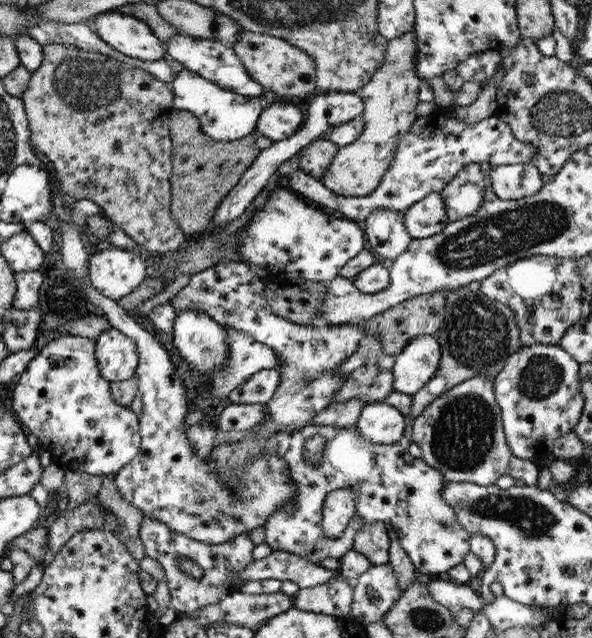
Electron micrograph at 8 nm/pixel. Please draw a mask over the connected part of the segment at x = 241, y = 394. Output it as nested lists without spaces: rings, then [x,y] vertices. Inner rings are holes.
[[[262,369],[238,385],[229,394],[229,400],[234,404],[265,404],[274,396],[278,386],[280,371]]]

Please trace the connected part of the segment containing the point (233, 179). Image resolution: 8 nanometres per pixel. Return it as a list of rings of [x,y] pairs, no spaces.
[[[180,109],[175,110],[172,117],[170,117],[170,134],[174,144],[173,216],[184,233],[196,237],[204,231],[211,230],[212,216],[214,216],[216,208],[219,208],[224,197],[238,184],[248,167],[260,155],[262,150],[256,145],[256,139],[259,135],[253,131],[248,136],[240,138],[240,140],[220,142],[206,136],[200,130],[200,124],[194,114]]]

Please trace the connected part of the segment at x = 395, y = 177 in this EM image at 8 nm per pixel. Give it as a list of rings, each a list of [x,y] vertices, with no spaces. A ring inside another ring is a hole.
[[[438,106],[438,108],[432,110],[430,114],[417,117],[412,127],[408,129],[408,133],[402,135],[402,138],[398,140],[398,145],[396,145],[396,150],[394,150],[394,156],[392,156],[392,161],[390,161],[390,165],[388,165],[388,169],[386,169],[382,181],[380,181],[380,186],[376,187],[376,190],[372,191],[369,195],[345,197],[334,194],[334,192],[322,184],[321,180],[306,174],[300,168],[284,176],[284,182],[290,186],[290,190],[302,194],[306,199],[310,199],[313,204],[322,206],[344,218],[363,223],[368,215],[372,214],[372,211],[378,209],[378,207],[404,213],[406,209],[410,208],[410,205],[422,200],[426,195],[434,191],[442,192],[442,189],[452,181],[452,177],[457,176],[458,171],[466,167],[467,164],[526,164],[530,163],[530,160],[536,156],[536,147],[530,142],[516,139],[512,134],[512,129],[503,119],[493,115],[475,124],[468,124],[464,122],[464,120],[460,120],[460,118],[452,118],[452,116],[450,116],[451,110],[452,108]]]

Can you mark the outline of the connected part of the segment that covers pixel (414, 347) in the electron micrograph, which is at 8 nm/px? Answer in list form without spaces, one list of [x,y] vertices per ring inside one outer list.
[[[432,334],[420,335],[412,338],[394,359],[394,391],[413,395],[434,378],[441,359],[440,344]]]

